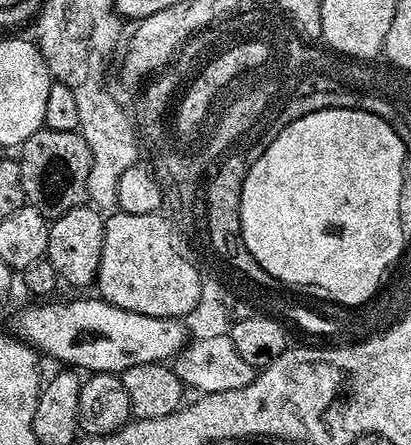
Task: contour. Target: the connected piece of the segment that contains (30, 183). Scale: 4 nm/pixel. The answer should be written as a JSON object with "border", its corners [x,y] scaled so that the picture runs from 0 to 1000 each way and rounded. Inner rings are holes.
{"border":[[[107,283],[41,344],[56,447],[73,465],[109,488],[131,490],[214,456],[221,339],[195,294],[161,297]]]}

